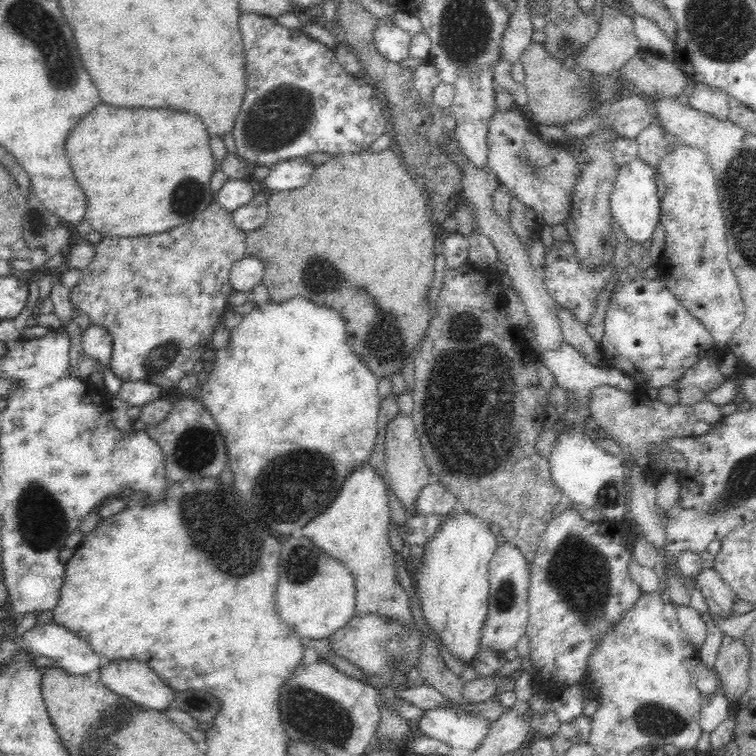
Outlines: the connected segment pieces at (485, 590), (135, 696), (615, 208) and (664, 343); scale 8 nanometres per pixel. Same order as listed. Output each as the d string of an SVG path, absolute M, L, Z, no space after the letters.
M452 511L448 512L440 521L440 524L437 526L437 529L432 535L432 538L429 538L426 541L426 544L423 544L422 557L417 564L417 590L419 592L419 597L422 604L423 616L429 622L429 625L439 633L440 640L442 640L442 642L451 650L455 656L461 658L466 663L471 663L475 658L474 655L478 652L477 644L479 639L479 628L481 627L484 617L486 616L489 603L489 564L490 560L492 560L492 557L494 556L496 548L498 548L498 541L496 540L496 535L490 531L490 524L488 524L488 522L484 522L468 511Z
M103 660L99 668L99 681L113 694L128 697L134 704L162 710L166 708L174 692L162 684L162 680L138 660Z
M636 158L623 164L617 172L616 180L609 196L609 207L613 220L618 223L626 237L635 244L652 239L660 214L660 202L656 196L654 169Z
M634 270L630 280L609 302L600 344L603 361L636 381L640 390L673 386L713 347L712 335L705 326L682 309L660 279L647 281Z

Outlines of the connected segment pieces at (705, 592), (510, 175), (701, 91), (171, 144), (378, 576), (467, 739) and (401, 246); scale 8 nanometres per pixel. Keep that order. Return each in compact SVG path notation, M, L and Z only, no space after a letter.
M713 568L700 569L700 572L695 576L695 587L704 596L710 613L720 617L732 615L730 607L736 596Z
M520 109L495 110L487 133L488 168L526 208L534 208L537 226L539 223L555 226L566 222L571 207L570 195L580 174L569 148L544 142L536 124L528 120Z
M696 83L689 94L690 106L692 108L701 110L708 115L720 119L728 119L730 110L730 101L725 92L712 89L706 83Z
M96 106L92 112L88 112L68 134L66 138L65 152L69 165L73 170L80 188L86 194L86 210L84 218L90 223L92 231L98 232L101 236L108 237L142 237L158 234L158 232L164 232L164 230L170 230L170 228L176 229L176 226L184 225L185 222L191 221L197 214L204 212L206 207L215 201L215 195L210 188L210 179L212 173L215 171L214 163L215 159L212 157L212 151L210 150L210 142L208 142L208 132L204 128L204 124L200 122L200 118L196 114L188 114L188 112L178 112L178 110L152 110L152 108L138 108L134 112L126 110L126 108L112 108L112 106Z
M368 462L356 465L342 483L340 492L332 499L327 510L311 518L300 530L300 536L311 540L320 550L338 559L354 576L356 583L356 614L382 613L384 617L400 619L404 623L414 623L408 596L404 587L396 580L396 569L400 559L392 552L389 543L388 526L391 520L391 502L385 479Z
M443 706L422 710L416 720L416 730L422 737L432 738L453 748L468 748L476 751L488 734L488 719L480 714L468 715L466 712Z
M366 147L356 152L341 152L330 155L324 163L314 165L310 178L301 186L292 190L272 193L267 197L269 208L264 226L247 233L247 255L258 258L265 267L262 282L268 287L271 302L284 302L294 296L306 296L316 304L324 306L334 306L336 310L342 312L342 316L348 322L348 342L352 342L352 350L362 356L378 380L383 374L391 375L392 372L402 369L403 361L412 352L414 346L418 346L424 339L429 325L430 315L428 315L428 290L432 286L432 279L435 271L434 242L435 232L432 232L430 223L425 186L414 176L414 172L409 170L401 159L395 147L375 152Z

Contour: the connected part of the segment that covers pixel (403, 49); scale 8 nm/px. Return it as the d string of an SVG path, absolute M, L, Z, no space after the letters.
M379 20L376 28L371 32L371 37L376 50L386 60L397 63L399 60L408 57L411 36L394 23Z

